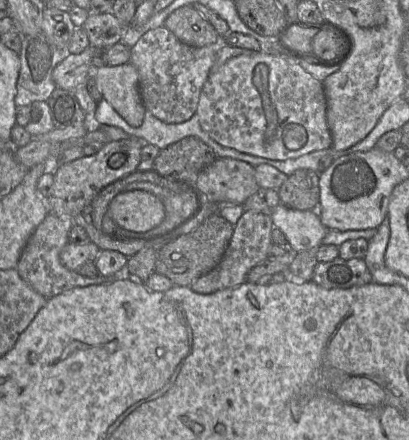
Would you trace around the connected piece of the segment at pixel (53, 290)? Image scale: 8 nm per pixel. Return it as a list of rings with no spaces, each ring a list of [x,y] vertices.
[[[49,213],[34,230],[19,258],[16,269],[20,277],[47,300],[76,287],[109,284],[124,275],[121,273],[113,276],[99,275],[90,278],[67,269],[60,261],[60,253],[69,242],[69,232],[73,225],[73,218],[59,217]]]

